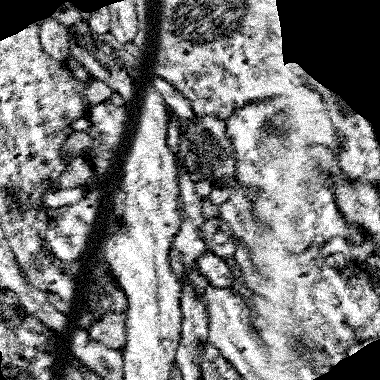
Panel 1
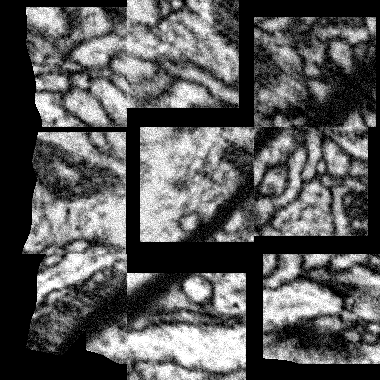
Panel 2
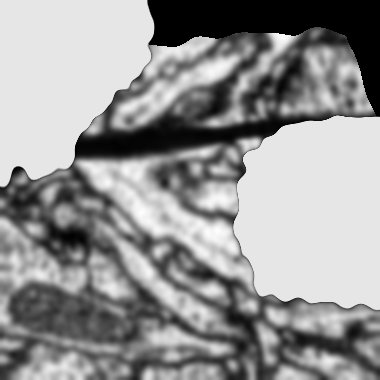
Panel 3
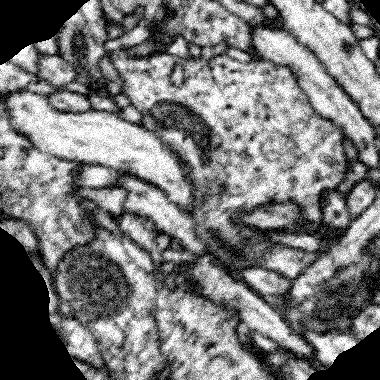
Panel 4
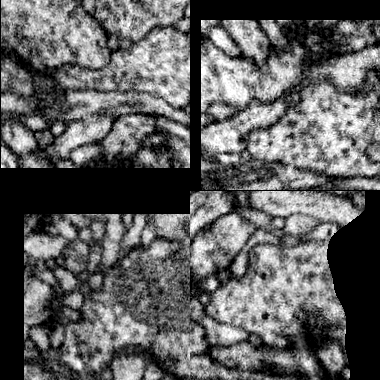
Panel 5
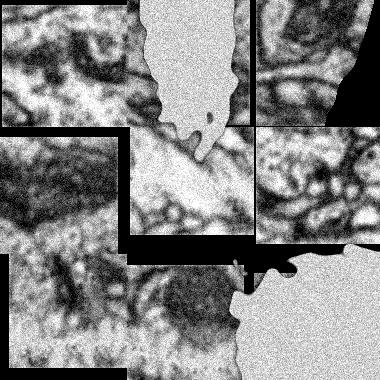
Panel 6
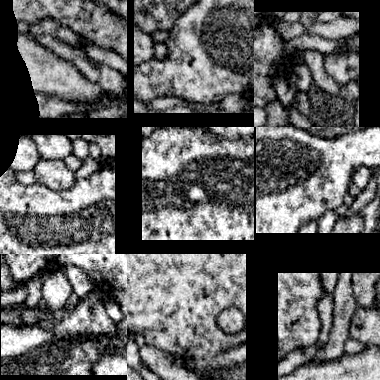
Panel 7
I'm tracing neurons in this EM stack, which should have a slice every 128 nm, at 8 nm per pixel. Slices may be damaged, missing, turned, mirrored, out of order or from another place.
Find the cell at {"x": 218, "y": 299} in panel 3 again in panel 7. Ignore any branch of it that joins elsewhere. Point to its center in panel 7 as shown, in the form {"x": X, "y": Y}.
{"x": 376, "y": 329}

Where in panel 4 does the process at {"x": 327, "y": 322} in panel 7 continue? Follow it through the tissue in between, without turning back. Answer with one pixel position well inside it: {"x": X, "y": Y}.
{"x": 328, "y": 98}

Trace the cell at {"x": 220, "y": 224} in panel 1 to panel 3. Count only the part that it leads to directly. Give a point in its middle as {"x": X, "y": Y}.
{"x": 231, "y": 153}

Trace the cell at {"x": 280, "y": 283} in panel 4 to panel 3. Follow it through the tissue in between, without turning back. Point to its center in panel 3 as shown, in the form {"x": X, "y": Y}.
{"x": 223, "y": 169}

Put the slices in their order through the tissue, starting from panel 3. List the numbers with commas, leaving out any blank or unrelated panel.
3, 1, 4, 6, 7, 2, 5

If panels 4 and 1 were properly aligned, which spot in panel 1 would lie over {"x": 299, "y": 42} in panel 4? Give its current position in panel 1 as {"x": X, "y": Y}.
{"x": 11, "y": 269}

